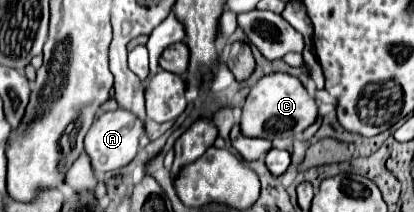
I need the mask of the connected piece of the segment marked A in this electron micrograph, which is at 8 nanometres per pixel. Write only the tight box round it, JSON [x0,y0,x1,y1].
[85,109,143,175]

